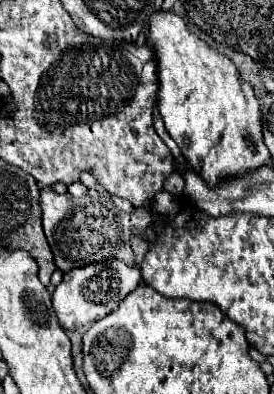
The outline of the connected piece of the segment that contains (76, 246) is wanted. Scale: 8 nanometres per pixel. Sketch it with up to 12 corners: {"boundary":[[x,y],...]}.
{"boundary":[[42,190],[44,234],[62,272],[104,258],[136,266],[150,214]]}

